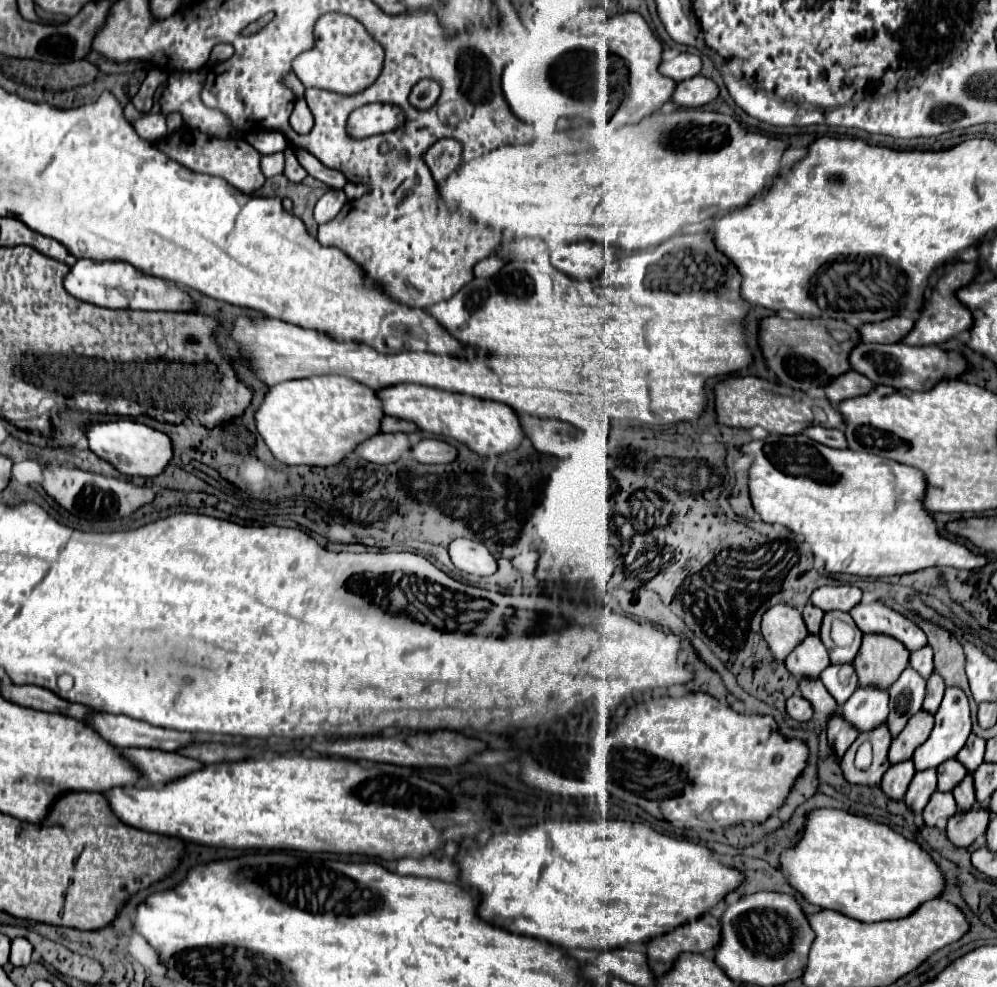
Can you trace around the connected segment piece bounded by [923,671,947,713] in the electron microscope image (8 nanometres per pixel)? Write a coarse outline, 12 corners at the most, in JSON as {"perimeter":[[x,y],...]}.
{"perimeter":[[933,671],[927,679],[923,709],[935,713],[941,705],[945,685]]}

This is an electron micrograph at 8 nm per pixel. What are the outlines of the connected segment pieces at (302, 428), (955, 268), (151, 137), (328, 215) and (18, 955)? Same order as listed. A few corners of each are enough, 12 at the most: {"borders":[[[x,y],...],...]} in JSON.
{"borders":[[[341,375],[271,387],[255,413],[279,461],[331,467],[379,433]],[[977,263],[947,265],[907,345],[941,345],[969,331],[973,317],[955,301]],[[143,115],[131,121],[145,141],[167,135],[165,115]],[[329,189],[315,205],[315,221],[331,221],[347,197]],[[25,937],[11,941],[11,963],[29,965],[31,943]]]}

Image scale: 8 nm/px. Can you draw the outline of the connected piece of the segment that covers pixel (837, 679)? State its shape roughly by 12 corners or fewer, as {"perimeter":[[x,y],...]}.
{"perimeter":[[831,663],[819,679],[843,705],[857,689],[851,663]]}

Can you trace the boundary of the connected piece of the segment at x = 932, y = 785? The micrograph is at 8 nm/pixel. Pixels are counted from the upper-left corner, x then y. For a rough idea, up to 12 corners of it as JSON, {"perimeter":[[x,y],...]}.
{"perimeter":[[937,769],[917,771],[905,803],[921,813],[937,789]]}

